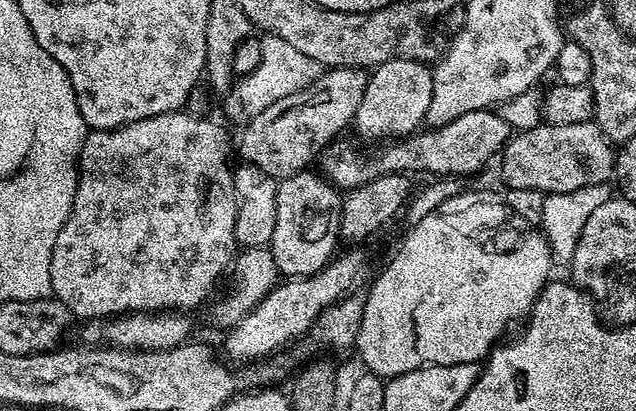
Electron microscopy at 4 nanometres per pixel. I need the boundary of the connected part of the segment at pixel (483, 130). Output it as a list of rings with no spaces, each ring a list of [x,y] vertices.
[[[491,109],[475,110],[450,120],[450,124],[445,126],[424,128],[403,140],[389,141],[373,154],[368,150],[359,150],[352,142],[334,141],[320,155],[318,166],[324,177],[341,192],[358,188],[380,174],[424,169],[429,170],[432,176],[465,176],[478,173],[492,157],[493,161],[503,151],[509,137],[508,121],[499,113]]]

